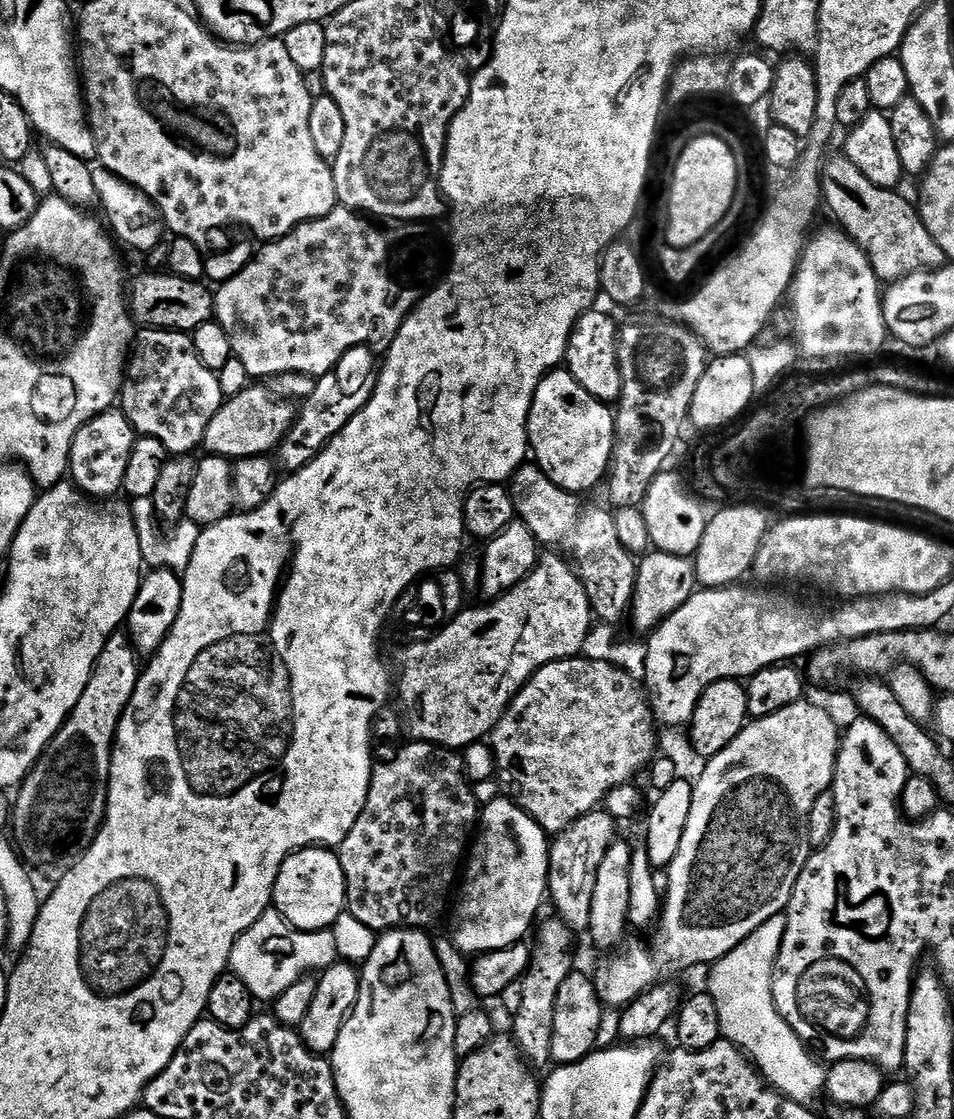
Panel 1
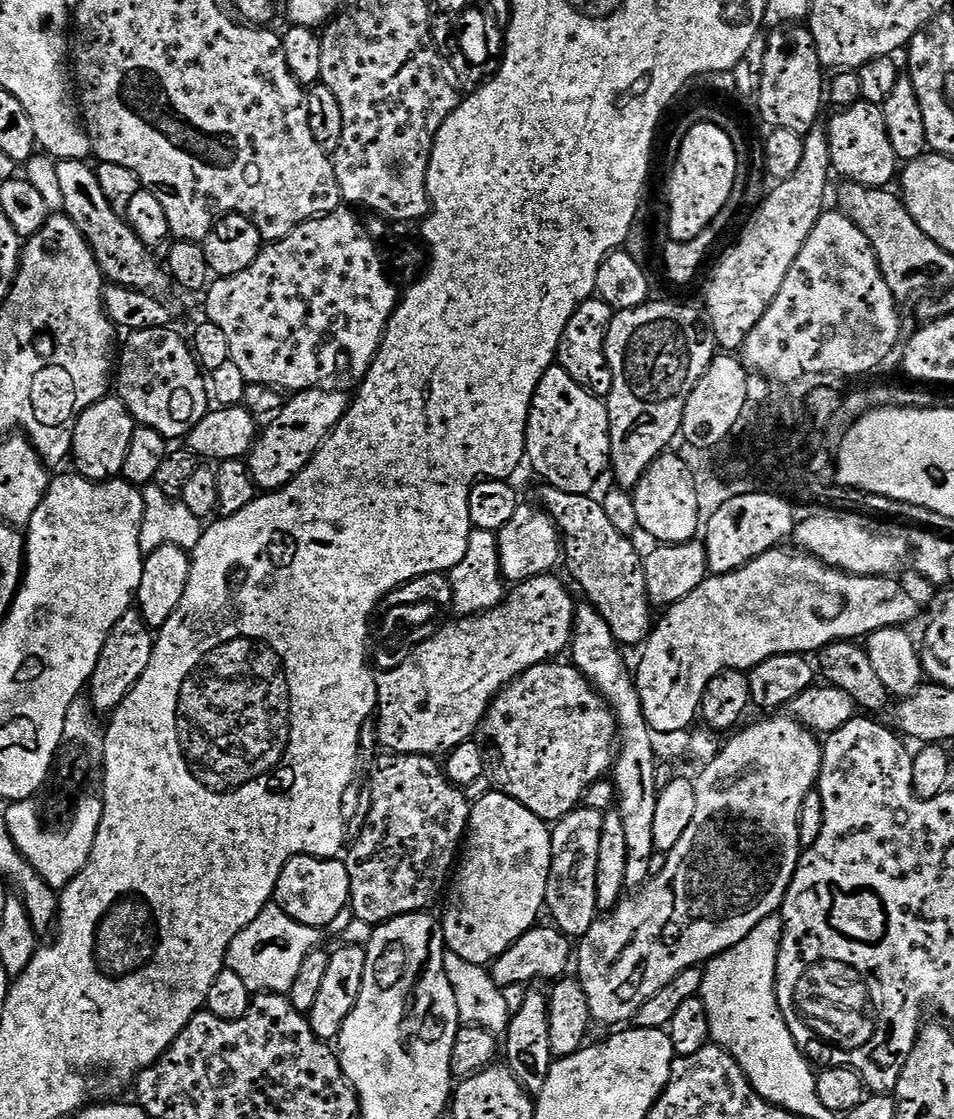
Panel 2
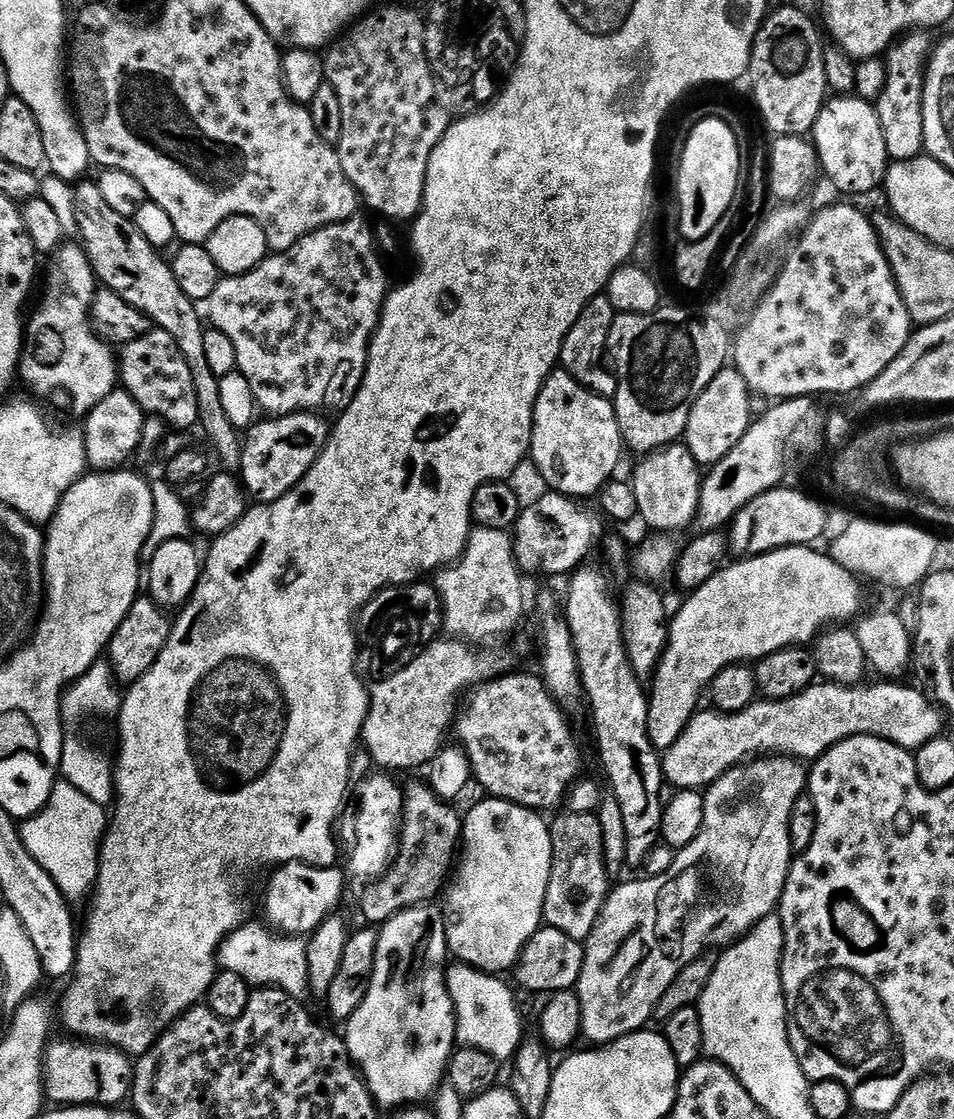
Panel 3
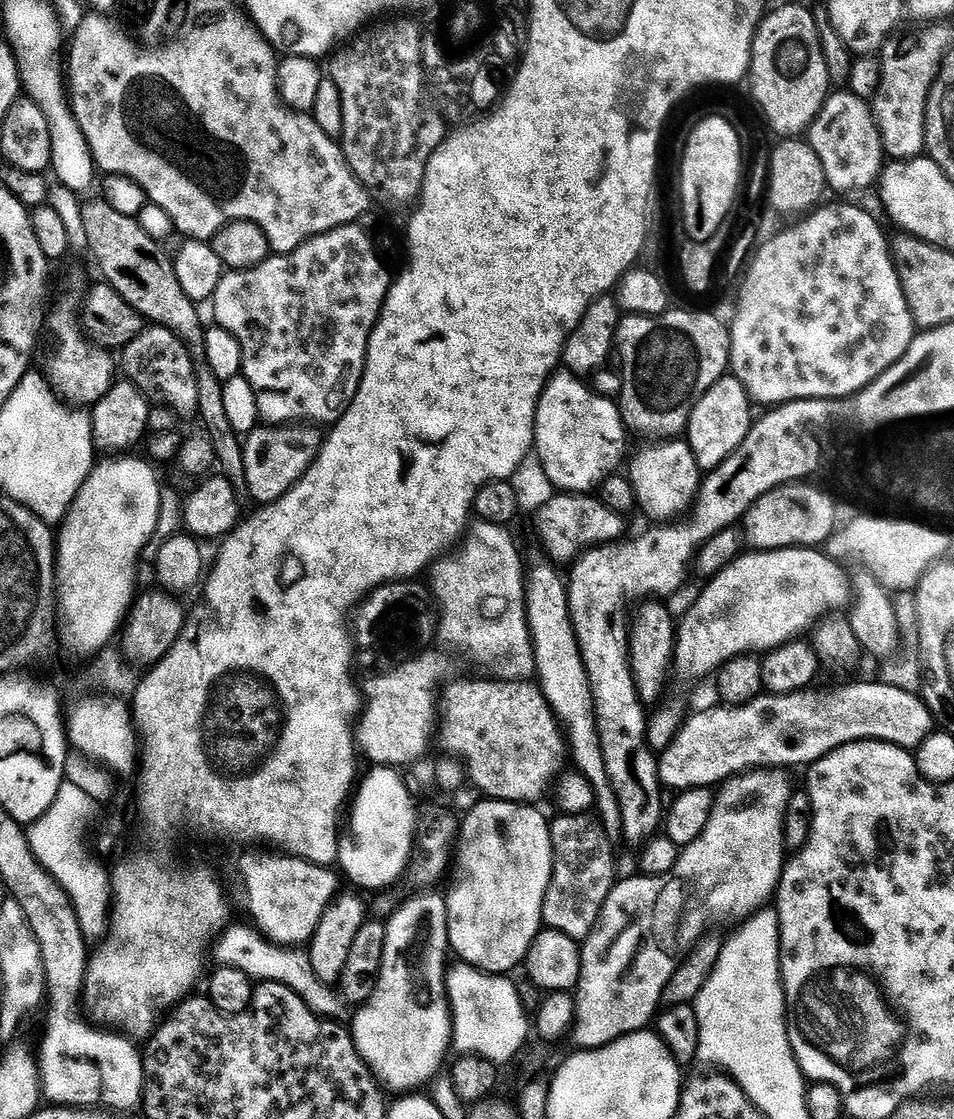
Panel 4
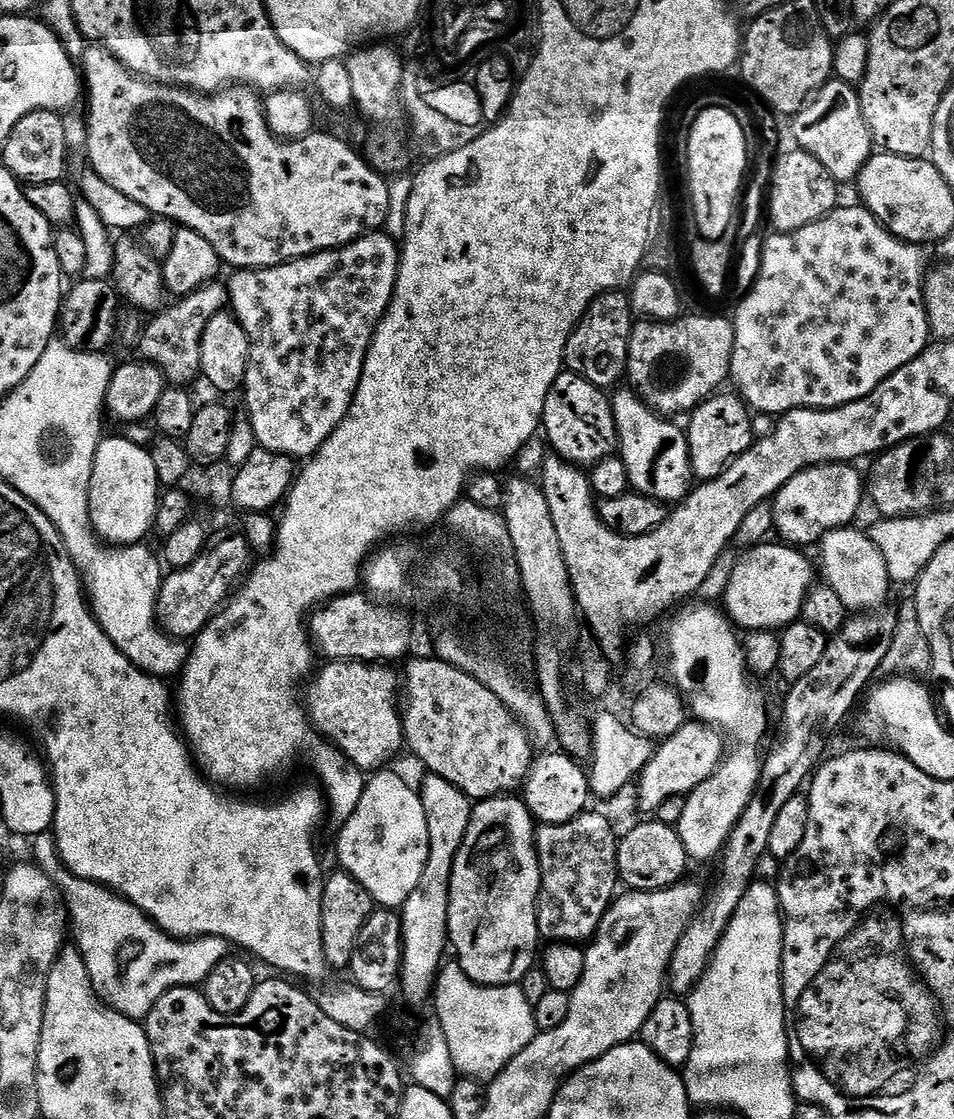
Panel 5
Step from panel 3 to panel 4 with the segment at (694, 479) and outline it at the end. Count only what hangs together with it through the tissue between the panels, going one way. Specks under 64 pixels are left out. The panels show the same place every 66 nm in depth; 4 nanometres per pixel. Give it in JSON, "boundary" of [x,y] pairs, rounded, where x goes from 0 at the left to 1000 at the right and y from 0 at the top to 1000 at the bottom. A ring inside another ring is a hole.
{"boundary":[[[692,391],[671,399],[658,420],[668,451],[672,452],[683,466],[710,464],[729,450],[737,432],[737,421],[727,409],[725,399],[715,391]]]}

